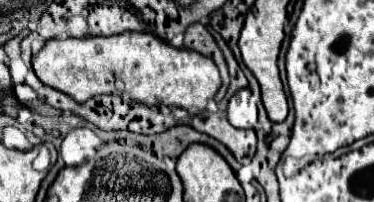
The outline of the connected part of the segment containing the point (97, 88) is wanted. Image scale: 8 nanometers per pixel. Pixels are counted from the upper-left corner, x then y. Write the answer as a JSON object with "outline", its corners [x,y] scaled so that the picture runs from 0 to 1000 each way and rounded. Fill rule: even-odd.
{"outline":[[[332,153],[326,173],[294,173],[294,183],[230,183],[230,193],[134,193],[91,282],[86,282],[86,342],[96,381],[128,421],[144,431],[176,470],[187,470],[198,500],[225,510],[241,480],[299,460],[310,441],[316,460],[342,460],[358,500],[374,500],[396,530],[406,520],[449,520],[449,530],[524,530],[551,540],[556,490],[567,490],[588,431],[588,371],[583,332],[567,292],[551,292],[545,272],[529,272],[529,252],[508,243],[476,243],[444,213],[439,193],[422,193],[412,173],[369,163],[369,153]]]}

